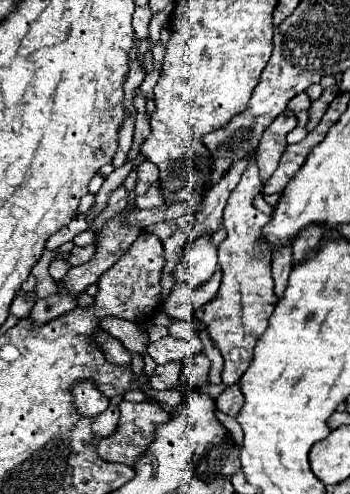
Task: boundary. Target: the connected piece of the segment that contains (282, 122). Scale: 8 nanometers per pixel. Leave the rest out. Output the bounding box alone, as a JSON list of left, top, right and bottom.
[255,109,297,183]

